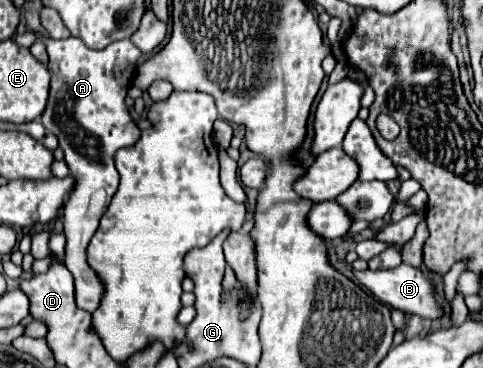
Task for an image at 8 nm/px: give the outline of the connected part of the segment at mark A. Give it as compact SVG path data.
M74 36L66 40L42 38L42 42L50 56L48 70L52 76L42 124L58 136L66 164L76 176L74 192L64 206L64 236L68 240L64 262L74 276L78 308L94 312L104 294L104 282L100 282L100 276L88 266L86 248L102 214L116 194L118 170L114 166L114 154L120 148L134 146L140 138L140 128L132 120L124 102L128 88L132 86L140 50L130 40L112 42L104 50L92 50Z

